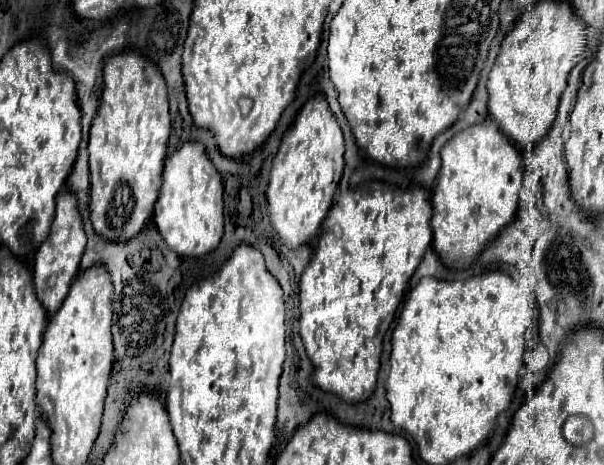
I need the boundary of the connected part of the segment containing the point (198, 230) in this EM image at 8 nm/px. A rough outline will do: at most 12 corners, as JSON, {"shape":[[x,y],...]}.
{"shape":[[202,143],[164,165],[154,223],[180,257],[224,235],[224,185]]}

